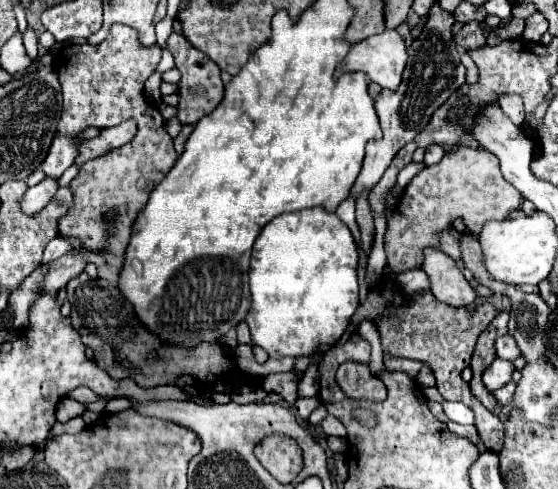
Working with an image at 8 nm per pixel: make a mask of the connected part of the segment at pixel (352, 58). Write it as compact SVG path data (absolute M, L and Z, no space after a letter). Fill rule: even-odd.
M384 30L382 34L376 34L372 38L366 38L358 44L354 44L344 58L344 62L338 66L338 74L342 72L366 72L370 82L376 82L384 90L396 90L402 82L402 72L408 60L404 38L396 30Z

